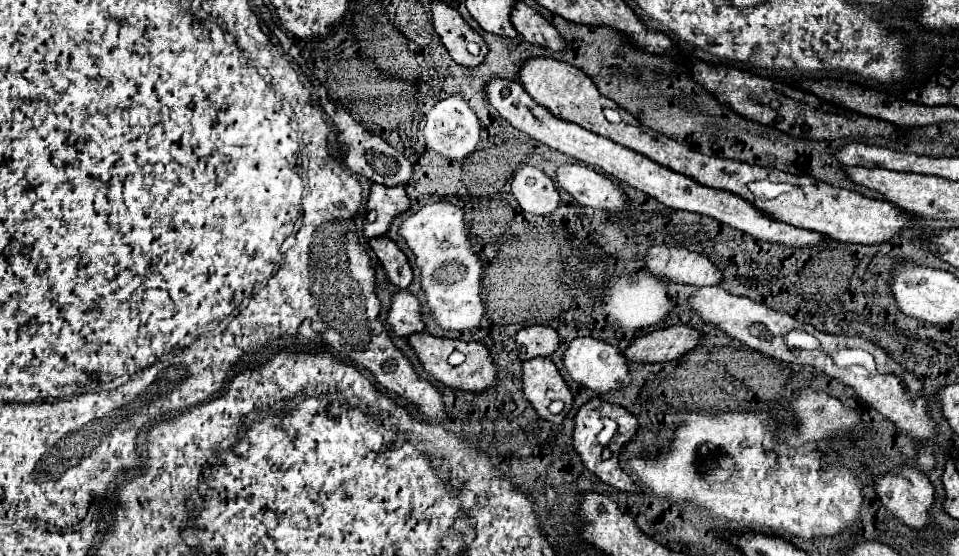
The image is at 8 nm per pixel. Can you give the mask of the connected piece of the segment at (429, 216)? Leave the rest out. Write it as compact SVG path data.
M446 201L424 205L400 225L400 237L416 255L420 285L434 321L442 329L474 329L484 315L484 305L480 301L482 263L468 239L464 209Z

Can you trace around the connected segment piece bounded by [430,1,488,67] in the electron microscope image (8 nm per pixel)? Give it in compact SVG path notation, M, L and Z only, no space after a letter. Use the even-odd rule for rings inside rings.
M432 1L430 11L432 11L432 17L434 17L434 29L440 35L442 43L446 45L452 59L458 65L464 65L464 67L480 65L484 61L486 51L488 51L488 47L484 45L484 39L480 37L480 33L474 31L462 19L462 15L456 9L452 9L450 5L446 5L444 1ZM470 41L480 47L478 55L472 55L468 51Z

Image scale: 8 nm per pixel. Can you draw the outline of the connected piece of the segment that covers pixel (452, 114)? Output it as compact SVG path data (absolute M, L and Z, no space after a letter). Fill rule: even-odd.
M454 95L454 97L448 97L448 99L436 103L434 109L428 113L424 137L426 137L426 147L436 151L444 159L458 161L476 149L476 143L480 139L480 121L478 121L476 113L468 107L468 103L462 97Z

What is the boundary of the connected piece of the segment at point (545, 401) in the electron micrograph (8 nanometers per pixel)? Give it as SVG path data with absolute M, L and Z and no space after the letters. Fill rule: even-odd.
M534 357L522 363L522 391L528 403L536 409L536 413L550 421L550 423L562 423L566 413L570 411L572 405L572 393L568 385L564 383L560 371L548 357ZM552 401L564 401L564 411L558 415L550 413L550 403Z

